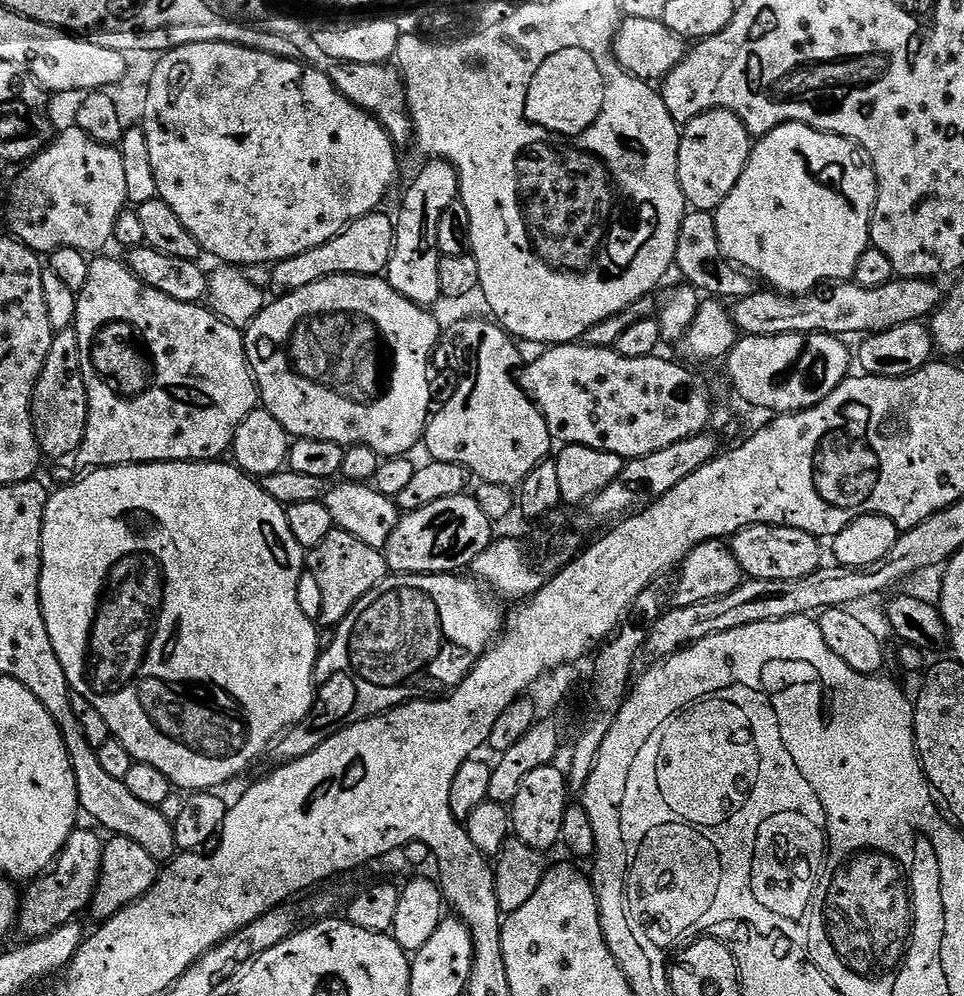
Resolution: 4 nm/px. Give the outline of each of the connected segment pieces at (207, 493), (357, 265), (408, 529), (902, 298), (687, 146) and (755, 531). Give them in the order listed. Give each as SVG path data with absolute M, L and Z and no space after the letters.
M178 460L167 464L123 464L113 468L97 468L89 471L81 480L68 484L65 488L53 491L48 498L48 505L44 507L44 525L42 526L42 542L40 543L40 605L46 622L46 630L50 634L50 642L54 646L54 654L58 654L58 662L62 662L62 670L66 670L66 678L75 695L86 698L102 718L106 718L109 733L126 750L130 750L133 761L154 766L154 770L162 770L166 778L180 790L216 790L219 784L240 776L277 738L284 735L288 729L300 724L312 711L316 703L317 685L314 683L316 675L316 662L320 655L318 638L316 637L317 625L312 625L310 617L304 613L300 605L300 579L306 576L306 550L290 534L290 522L285 505L274 502L270 494L266 494L263 483L257 482L246 472L241 472L235 463L227 462L189 462Z
M373 214L370 216L364 216L361 220L355 220L354 223L348 225L347 228L344 229L343 232L340 233L339 236L335 236L334 238L330 238L323 244L322 246L318 246L314 250L306 250L306 254L298 254L294 258L286 258L285 260L279 260L277 264L271 265L272 270L272 282L270 285L271 291L276 291L276 294L287 294L293 292L294 290L302 290L302 286L310 286L314 282L318 282L319 280L324 280L327 276L379 276L381 273L385 271L388 267L388 263L390 262L390 258L392 257L392 238L394 235L394 220L390 215L388 216L380 216L381 214Z
M461 494L403 513L382 551L389 569L396 574L456 574L467 569L492 544L492 528L494 522L482 514L475 495Z
M894 278L878 290L866 290L854 282L840 282L829 292L786 296L775 290L757 290L731 305L737 333L746 336L777 336L795 332L826 332L829 336L848 338L851 332L885 332L899 324L914 324L931 317L942 303L939 283L928 278Z
M725 108L698 114L698 118L683 125L678 150L678 182L687 207L697 212L715 213L730 190L738 186L738 178L742 178L742 170L746 170L753 143L743 122Z
M752 524L731 537L730 547L745 577L754 580L766 578L806 578L806 574L821 567L821 541L802 530L783 528L773 524Z

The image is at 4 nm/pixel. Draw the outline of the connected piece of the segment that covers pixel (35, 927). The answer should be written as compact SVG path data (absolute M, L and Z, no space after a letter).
M83 826L77 827L70 834L66 847L57 856L56 863L39 878L31 881L25 887L28 888L25 892L23 889L18 900L16 928L24 935L25 941L37 940L58 930L63 924L73 923L77 919L76 915L91 905L92 895L100 881L105 842L105 837L99 831L96 832Z

